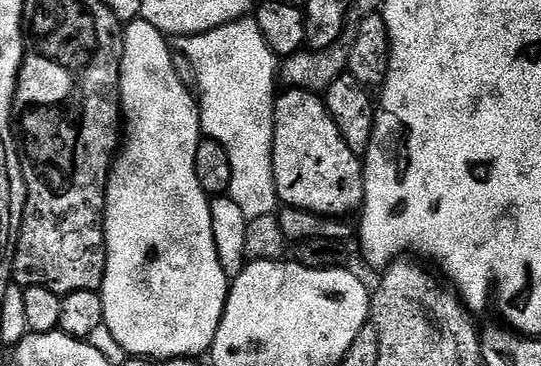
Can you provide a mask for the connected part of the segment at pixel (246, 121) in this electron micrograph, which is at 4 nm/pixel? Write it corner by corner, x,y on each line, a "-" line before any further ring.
256,18
236,19
198,35
178,35
171,47
187,55
197,74
195,98
201,112
202,136
219,141
227,149
227,158
231,161
228,198
235,201
245,219
274,214
279,207
273,172
273,105
279,91
279,56
263,41

